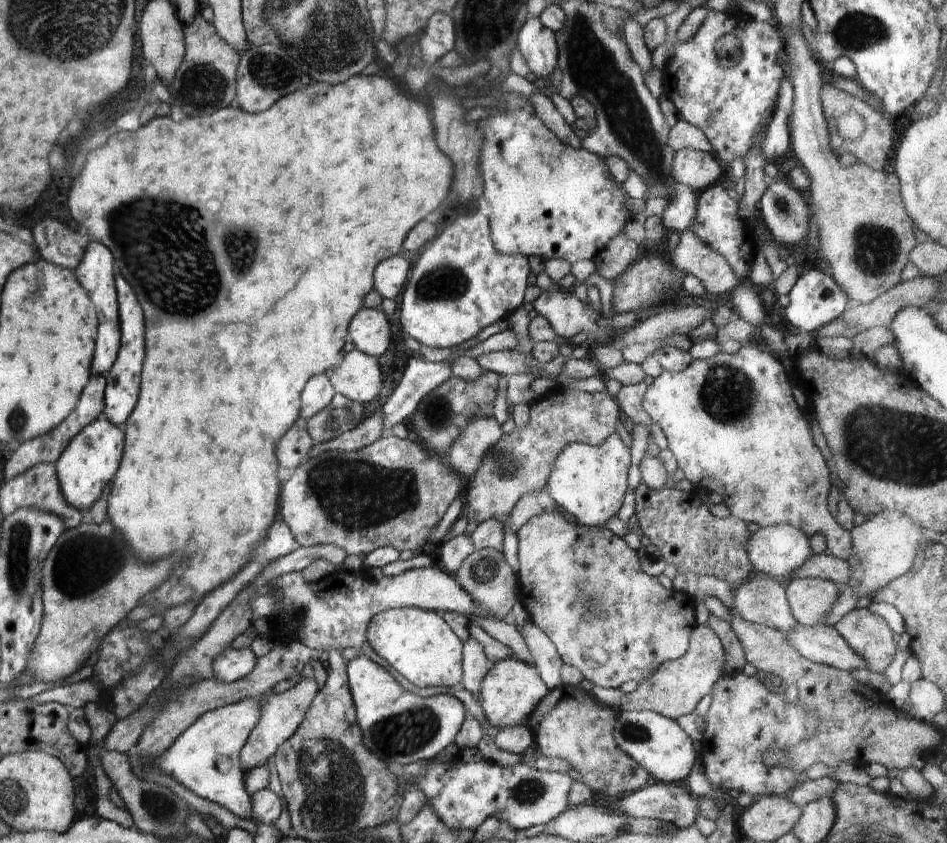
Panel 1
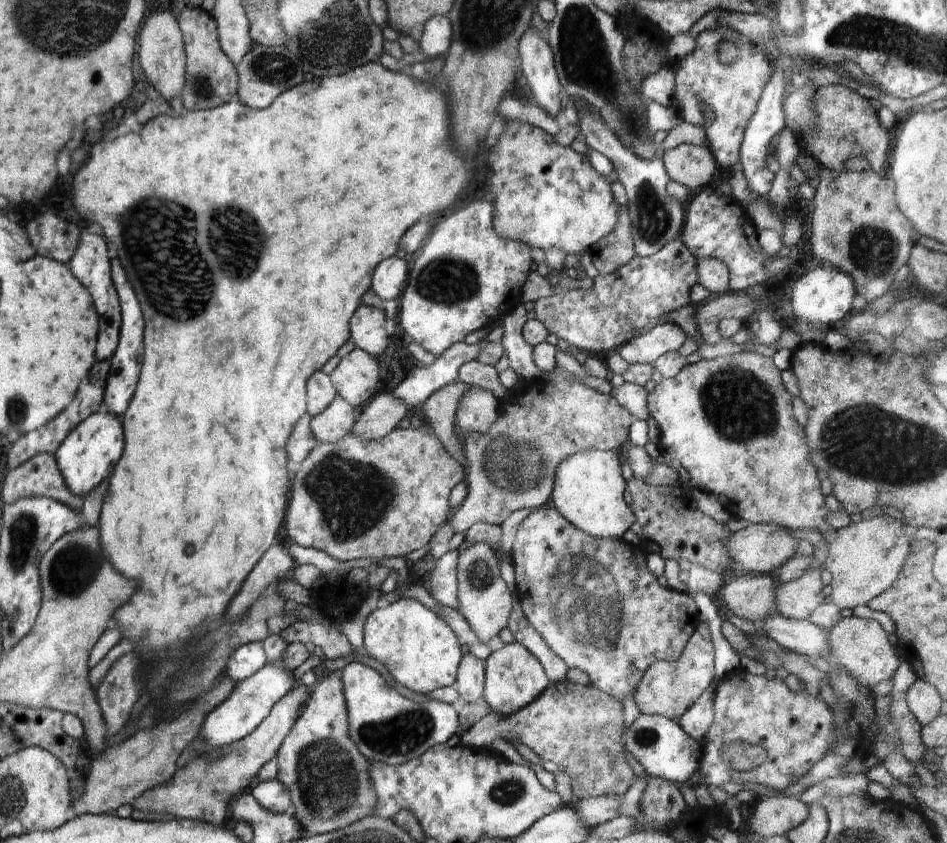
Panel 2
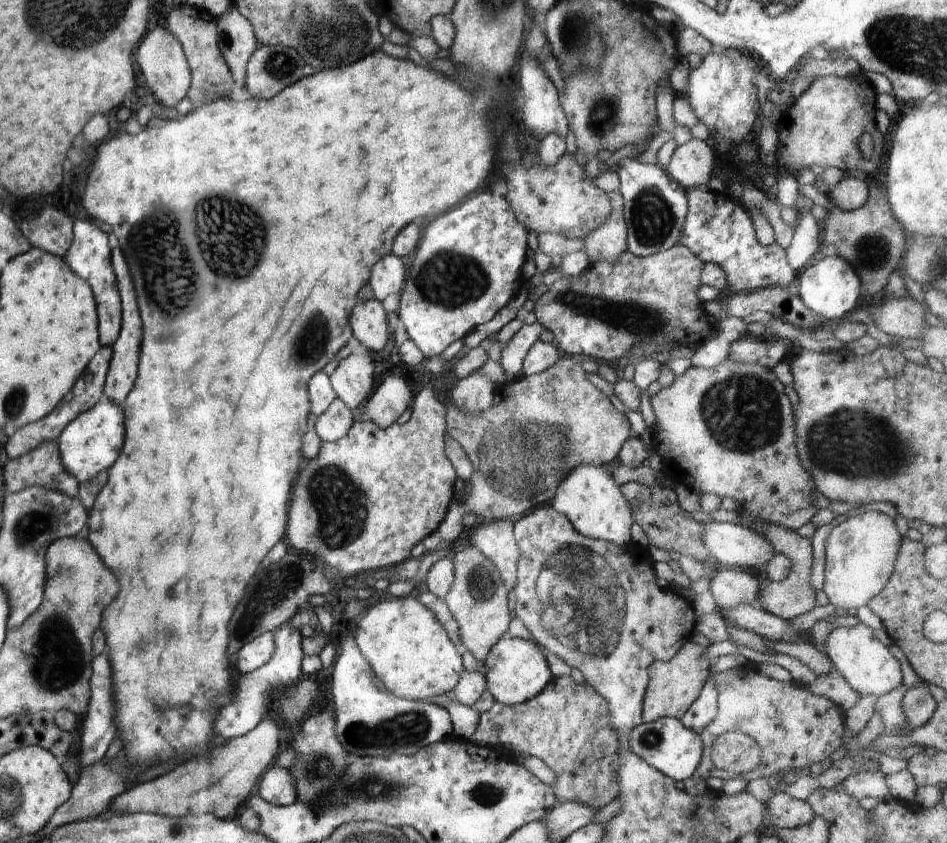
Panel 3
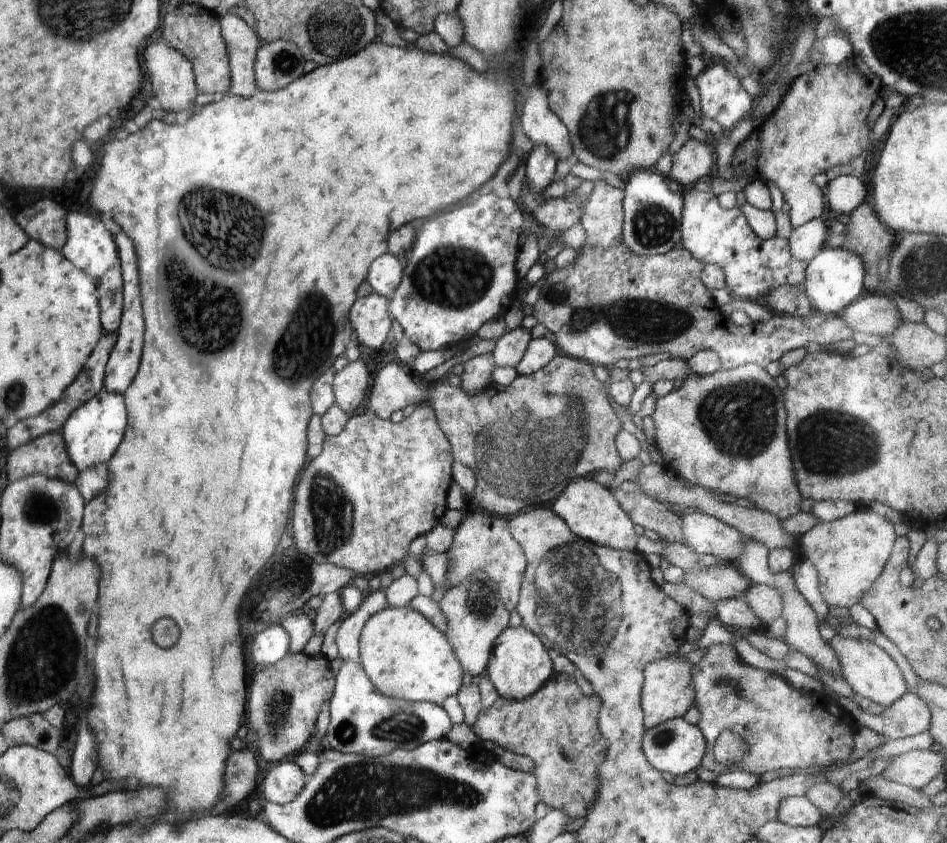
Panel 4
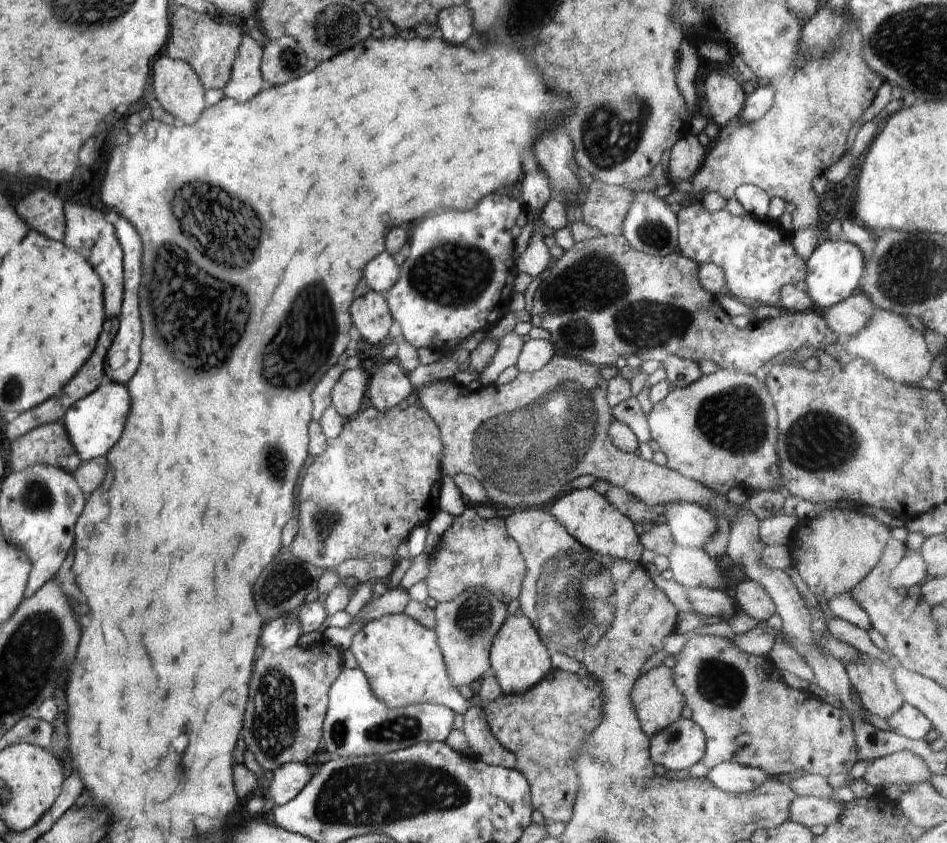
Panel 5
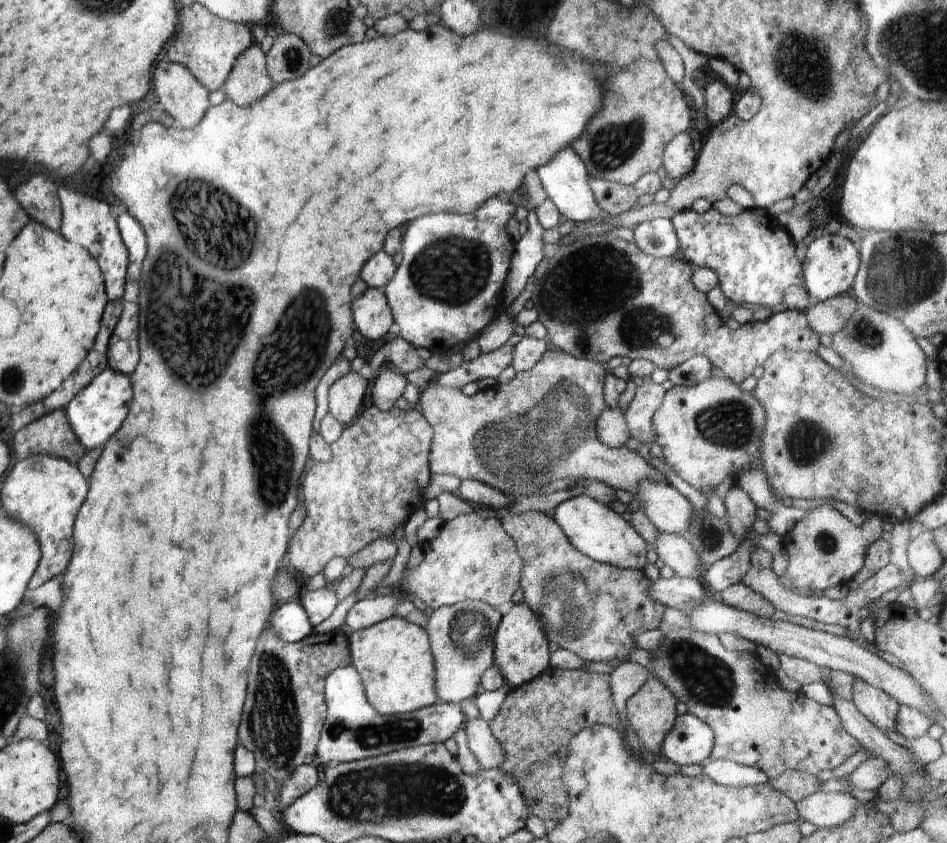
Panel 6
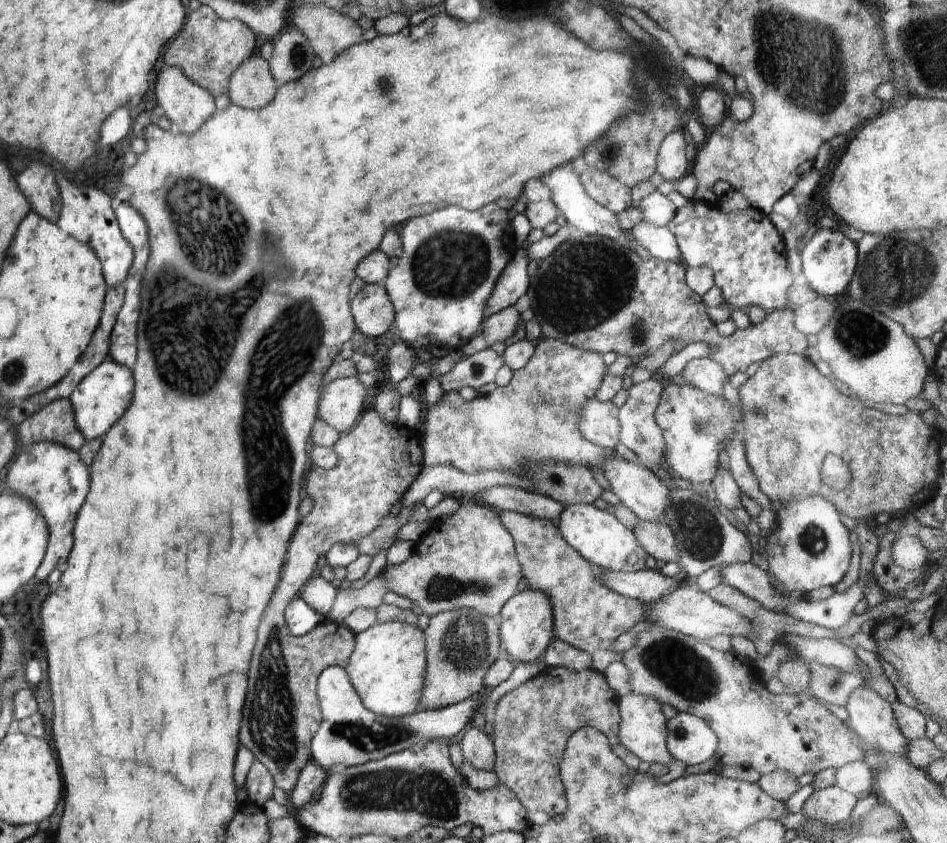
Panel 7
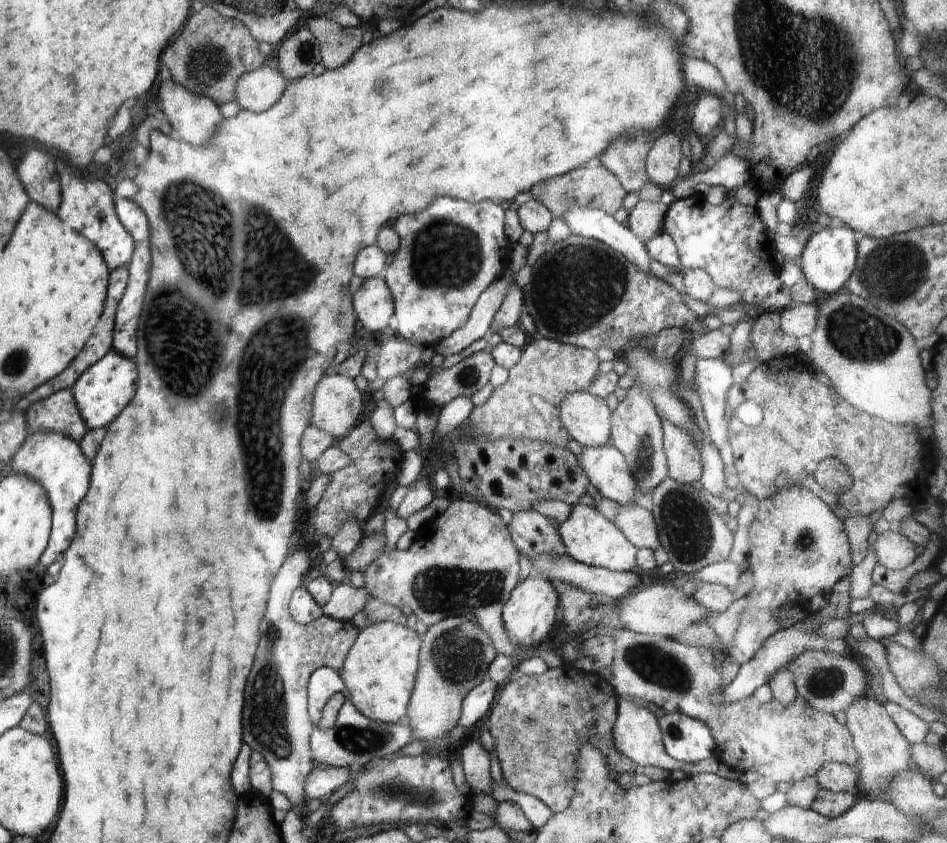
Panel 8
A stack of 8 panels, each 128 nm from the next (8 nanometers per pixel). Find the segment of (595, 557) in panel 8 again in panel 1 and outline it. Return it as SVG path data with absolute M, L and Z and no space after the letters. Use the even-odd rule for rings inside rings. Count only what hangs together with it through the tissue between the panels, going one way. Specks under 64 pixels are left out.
M612 433L601 445L565 444L555 458L545 487L555 506L576 516L580 525L605 527L606 521L617 516L628 484L631 450L625 435Z

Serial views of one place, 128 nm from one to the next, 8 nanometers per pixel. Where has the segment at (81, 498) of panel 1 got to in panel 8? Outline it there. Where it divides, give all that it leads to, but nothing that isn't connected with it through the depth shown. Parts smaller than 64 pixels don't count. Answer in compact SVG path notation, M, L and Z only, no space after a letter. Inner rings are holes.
M110 350L80 375L72 391L78 410L88 424L89 431L107 427L124 410L136 392L138 379L139 374L135 361L114 350Z

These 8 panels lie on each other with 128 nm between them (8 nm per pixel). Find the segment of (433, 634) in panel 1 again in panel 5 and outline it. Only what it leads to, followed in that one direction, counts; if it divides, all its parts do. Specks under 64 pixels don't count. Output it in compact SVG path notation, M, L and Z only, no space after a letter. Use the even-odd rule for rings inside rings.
M404 613L380 616L370 620L356 632L350 651L366 676L372 694L390 708L404 708L412 704L435 703L464 716L468 702L452 684L446 672L440 646L434 630L418 624Z

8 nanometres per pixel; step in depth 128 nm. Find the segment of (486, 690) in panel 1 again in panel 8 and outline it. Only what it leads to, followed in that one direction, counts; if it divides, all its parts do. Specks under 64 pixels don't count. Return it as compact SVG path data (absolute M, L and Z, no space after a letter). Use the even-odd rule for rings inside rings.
M527 578L521 584L517 584L505 602L501 614L509 637L508 642L516 643L520 647L529 647L532 644L544 646L544 640L547 640L556 620L557 606L558 594L549 579Z

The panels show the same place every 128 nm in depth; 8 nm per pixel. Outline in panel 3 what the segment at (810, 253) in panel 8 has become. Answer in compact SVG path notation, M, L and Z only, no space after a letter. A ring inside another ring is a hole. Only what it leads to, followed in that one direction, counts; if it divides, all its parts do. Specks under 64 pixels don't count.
M837 256L826 257L819 262L812 262L811 266L799 273L798 294L812 312L824 316L827 324L832 325L858 308L861 284L851 264Z

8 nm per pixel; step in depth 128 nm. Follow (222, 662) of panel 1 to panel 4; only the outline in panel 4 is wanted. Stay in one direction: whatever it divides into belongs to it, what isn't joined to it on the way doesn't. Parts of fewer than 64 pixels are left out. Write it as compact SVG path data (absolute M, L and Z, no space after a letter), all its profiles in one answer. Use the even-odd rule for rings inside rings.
M282 624L270 625L256 634L250 646L250 660L254 664L269 667L280 662L289 649L289 636Z

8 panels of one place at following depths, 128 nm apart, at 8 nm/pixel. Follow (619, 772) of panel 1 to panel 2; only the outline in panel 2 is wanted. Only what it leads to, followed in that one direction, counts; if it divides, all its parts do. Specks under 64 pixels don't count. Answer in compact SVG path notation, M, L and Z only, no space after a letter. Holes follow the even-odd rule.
M564 680L549 683L546 690L518 712L502 717L489 712L457 738L472 750L485 749L499 736L516 744L526 745L542 760L551 760L572 779L577 800L588 797L623 795L637 780L626 761L622 740L624 713L621 701L612 698L592 684L579 685Z

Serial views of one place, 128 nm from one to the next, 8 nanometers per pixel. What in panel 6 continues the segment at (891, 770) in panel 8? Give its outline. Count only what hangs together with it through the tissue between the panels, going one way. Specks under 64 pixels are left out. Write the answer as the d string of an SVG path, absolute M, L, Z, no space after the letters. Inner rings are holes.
M855 678L853 701L857 709L880 730L888 732L896 729L900 705L887 692Z

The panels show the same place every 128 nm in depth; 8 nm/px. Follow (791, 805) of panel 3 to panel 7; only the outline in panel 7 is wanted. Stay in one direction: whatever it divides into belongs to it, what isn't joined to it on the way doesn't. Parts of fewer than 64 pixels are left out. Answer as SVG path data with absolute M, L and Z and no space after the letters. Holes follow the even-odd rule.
M832 786L816 789L805 802L804 815L826 824L836 824L846 820L857 803L851 792Z

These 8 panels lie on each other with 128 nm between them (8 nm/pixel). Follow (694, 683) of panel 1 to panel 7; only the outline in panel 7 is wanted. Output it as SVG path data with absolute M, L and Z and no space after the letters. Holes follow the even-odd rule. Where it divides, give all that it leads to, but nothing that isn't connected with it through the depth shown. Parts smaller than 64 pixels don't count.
M630 692L619 699L621 721L619 726L619 739L632 754L642 762L660 762L670 765L673 758L667 749L668 720L662 713L662 703L655 698L642 693Z

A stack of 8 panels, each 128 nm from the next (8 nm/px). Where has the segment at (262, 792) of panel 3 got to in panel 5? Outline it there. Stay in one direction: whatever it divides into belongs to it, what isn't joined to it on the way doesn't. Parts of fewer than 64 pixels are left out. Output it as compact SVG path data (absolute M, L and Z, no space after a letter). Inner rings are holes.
M288 763L280 766L269 775L269 802L274 806L282 806L290 802L308 786L310 778L312 773L308 770L307 763Z

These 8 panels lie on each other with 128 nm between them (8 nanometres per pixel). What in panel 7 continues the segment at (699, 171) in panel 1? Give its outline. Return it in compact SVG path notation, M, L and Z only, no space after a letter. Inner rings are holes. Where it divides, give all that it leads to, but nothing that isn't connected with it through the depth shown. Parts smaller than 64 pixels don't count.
M674 131L664 137L658 151L656 167L656 172L664 181L677 182L690 171L691 163L687 161L684 153L686 145L683 131Z

